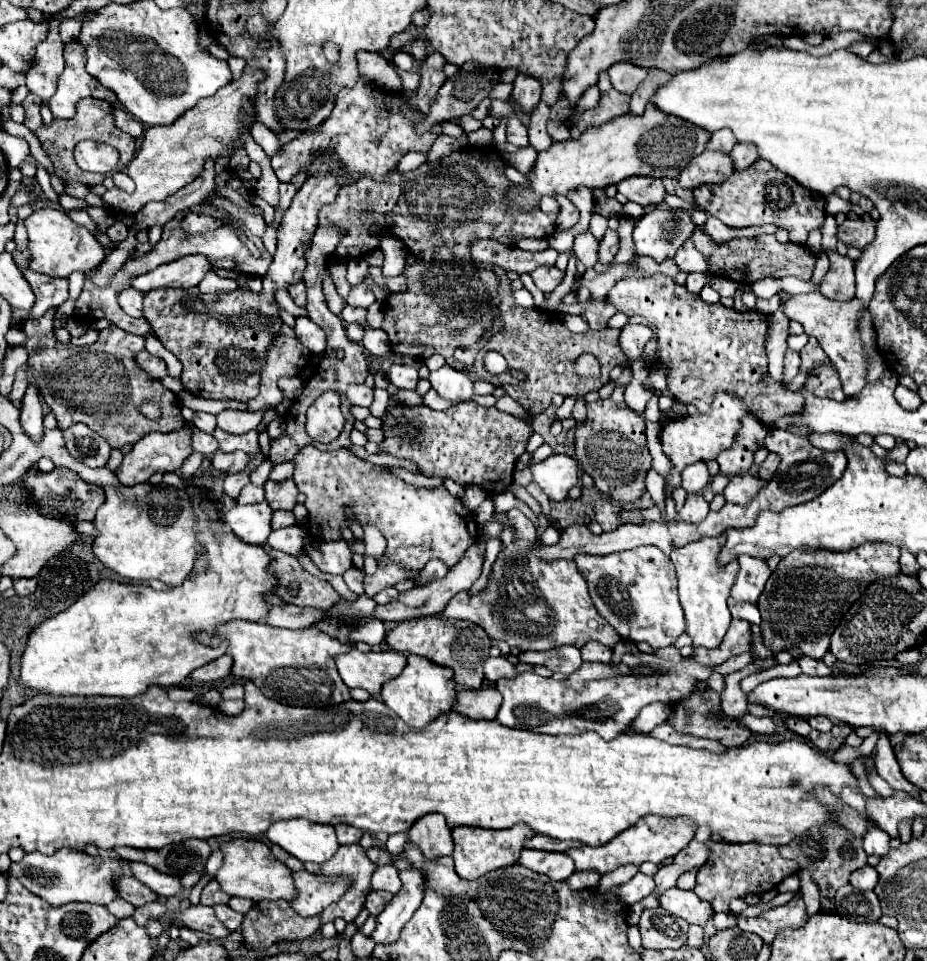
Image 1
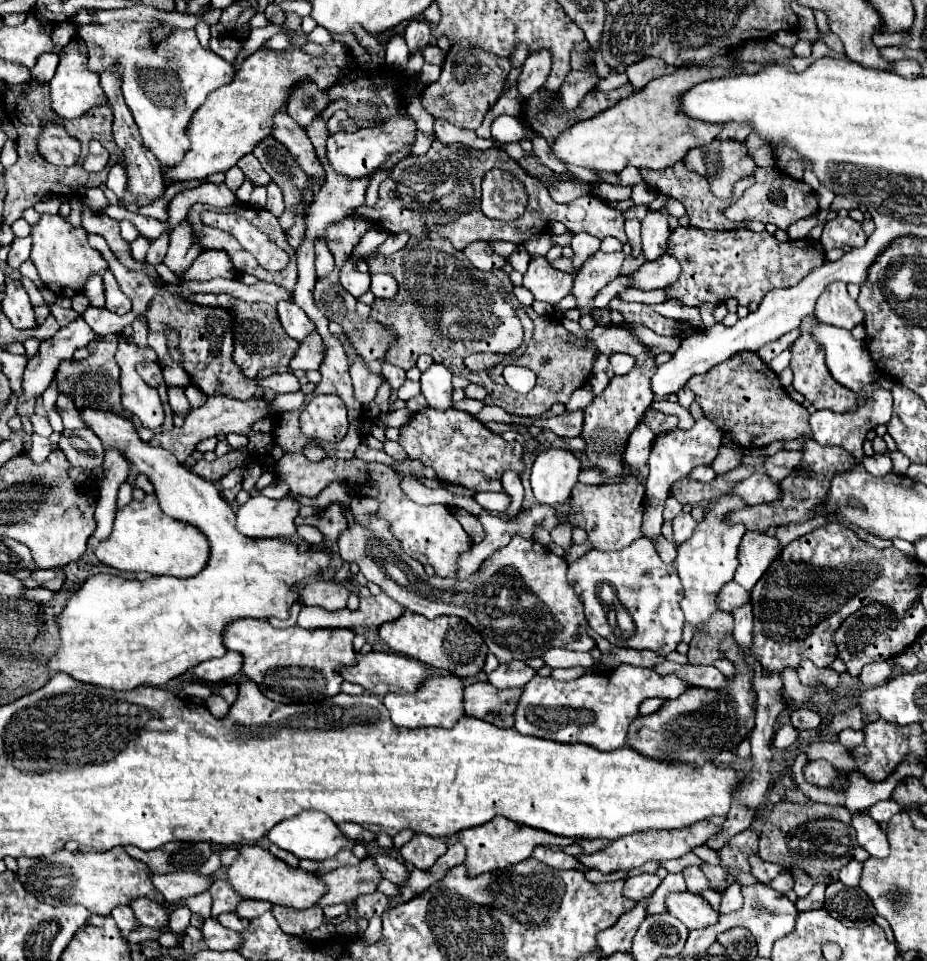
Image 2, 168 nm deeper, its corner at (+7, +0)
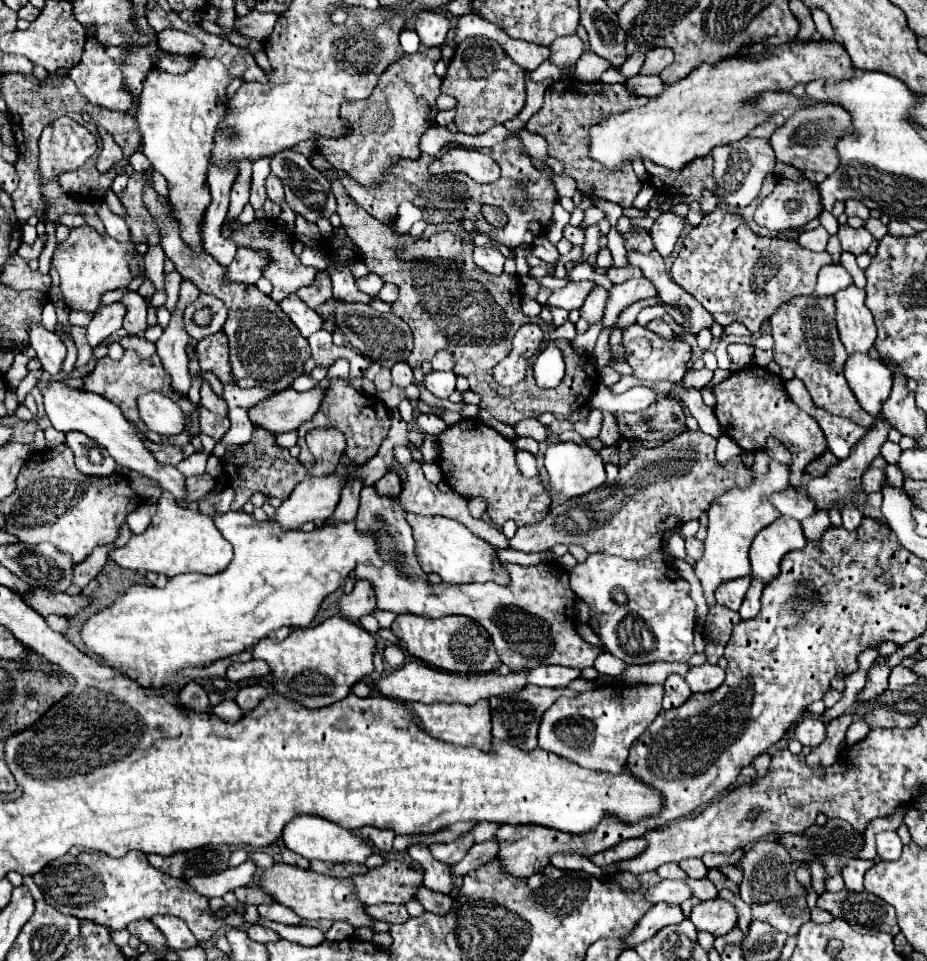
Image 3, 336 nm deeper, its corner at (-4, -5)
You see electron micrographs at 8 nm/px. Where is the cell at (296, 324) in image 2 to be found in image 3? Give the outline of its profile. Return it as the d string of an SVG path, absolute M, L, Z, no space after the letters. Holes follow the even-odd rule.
M295 293L287 295L279 305L281 305L283 313L297 325L297 329L303 337L309 337L311 333L315 333L323 327L323 317L315 309L307 307Z

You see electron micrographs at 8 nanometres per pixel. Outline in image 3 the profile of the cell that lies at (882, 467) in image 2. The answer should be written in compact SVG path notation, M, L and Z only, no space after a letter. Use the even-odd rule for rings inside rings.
M867 469L865 475L861 477L861 491L867 493L867 495L875 493L875 491L881 491L883 481L885 481L883 469Z

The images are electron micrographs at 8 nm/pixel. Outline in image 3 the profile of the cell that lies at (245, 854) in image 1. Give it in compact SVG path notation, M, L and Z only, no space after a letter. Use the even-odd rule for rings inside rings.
M277 863L271 869L267 869L261 879L259 885L269 891L269 895L275 897L277 903L293 909L297 915L301 915L301 919L329 919L329 921L347 921L351 923L355 929L359 927L373 927L373 917L369 917L365 913L365 905L357 899L357 893L353 889L353 881L351 879L337 879L337 877L325 877L321 873L315 871L305 871L305 869L297 869L293 865L285 865L285 863Z

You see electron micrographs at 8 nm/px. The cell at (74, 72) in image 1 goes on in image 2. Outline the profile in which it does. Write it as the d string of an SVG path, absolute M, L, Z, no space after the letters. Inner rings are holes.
M72 40L62 52L60 52L60 64L56 70L56 76L50 80L50 100L52 100L52 110L62 118L62 120L72 120L78 118L80 114L86 114L86 110L94 106L106 104L106 94L100 88L100 76L96 72L90 72L86 68L86 46L80 40Z

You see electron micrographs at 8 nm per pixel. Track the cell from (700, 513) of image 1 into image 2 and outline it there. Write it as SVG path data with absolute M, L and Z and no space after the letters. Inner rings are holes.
M686 512L678 514L678 516L672 520L672 526L674 526L674 540L676 540L678 544L682 544L684 540L688 540L688 538L692 536L696 524L698 524L698 522L696 522L690 514L686 514Z

